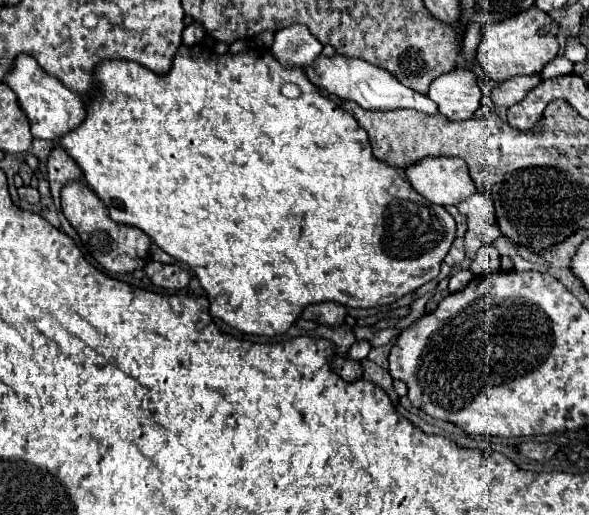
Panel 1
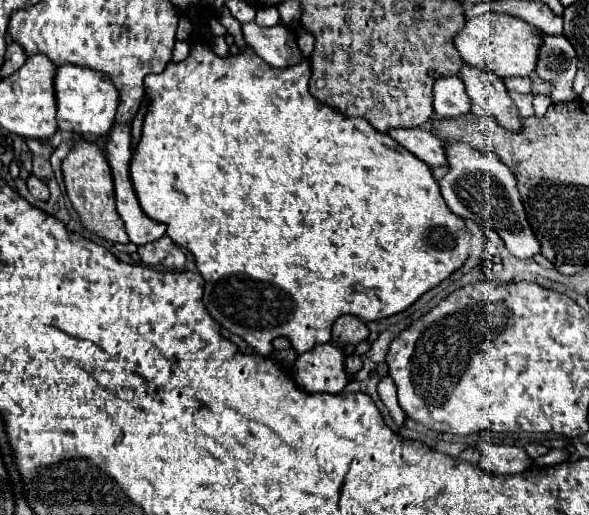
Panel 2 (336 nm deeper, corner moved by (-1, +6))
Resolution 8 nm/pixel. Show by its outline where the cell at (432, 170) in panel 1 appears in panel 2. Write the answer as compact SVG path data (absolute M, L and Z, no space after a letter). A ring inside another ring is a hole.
M399 127L399 129L391 129L389 135L397 143L401 143L407 151L411 151L415 157L425 161L429 167L447 165L443 143L441 143L441 139L437 139L437 135L433 131L425 131L419 127L411 127L411 129Z

